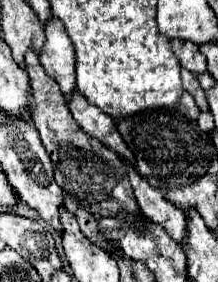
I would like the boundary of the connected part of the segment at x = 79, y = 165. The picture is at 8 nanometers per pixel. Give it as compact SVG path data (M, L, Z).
M36 51L26 53L24 63L26 63L24 69L30 77L30 87L32 87L30 91L32 121L40 133L46 153L50 155L54 163L54 179L62 187L66 199L74 201L80 209L86 209L92 215L100 215L100 217L112 217L118 211L130 211L138 215L140 209L134 199L132 187L128 183L126 165L122 163L122 159L114 151L110 151L106 145L102 145L98 139L86 135L78 127L78 123L74 121L64 101L64 95L58 83L54 83L54 79L46 75L44 67L38 61Z

